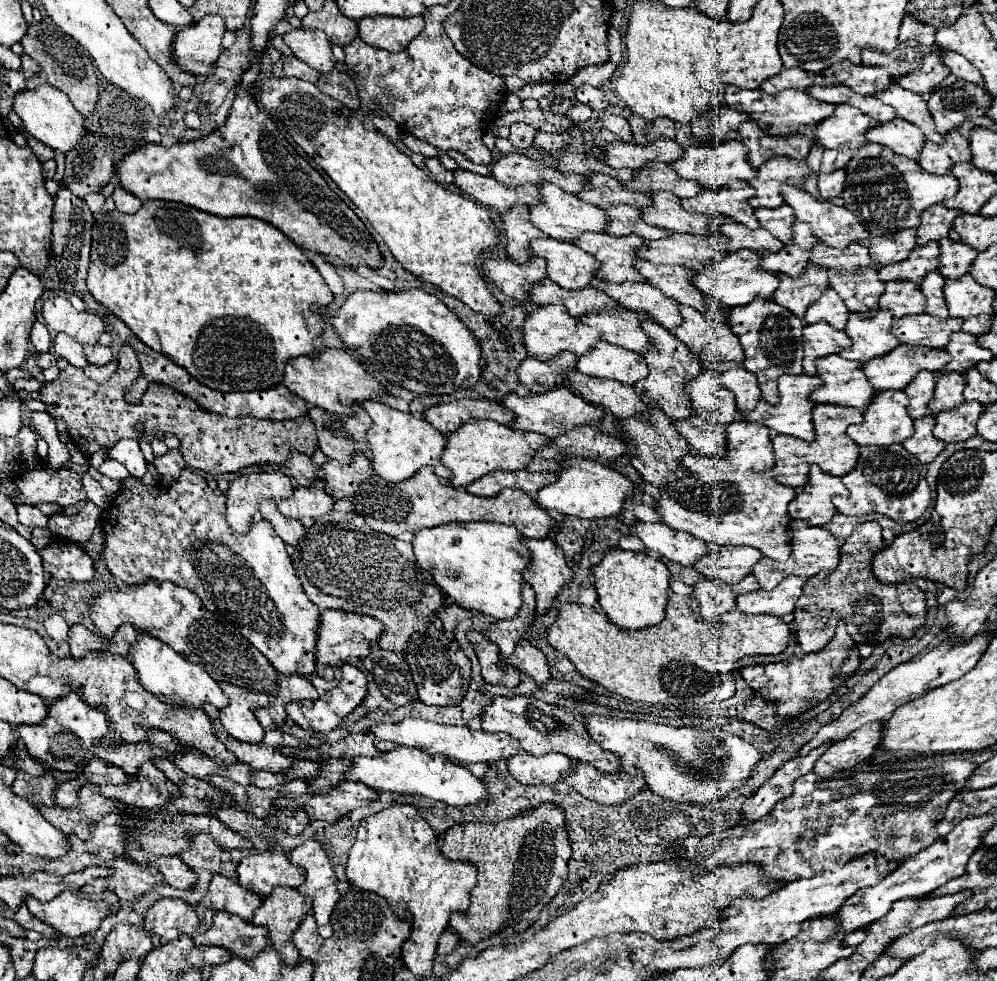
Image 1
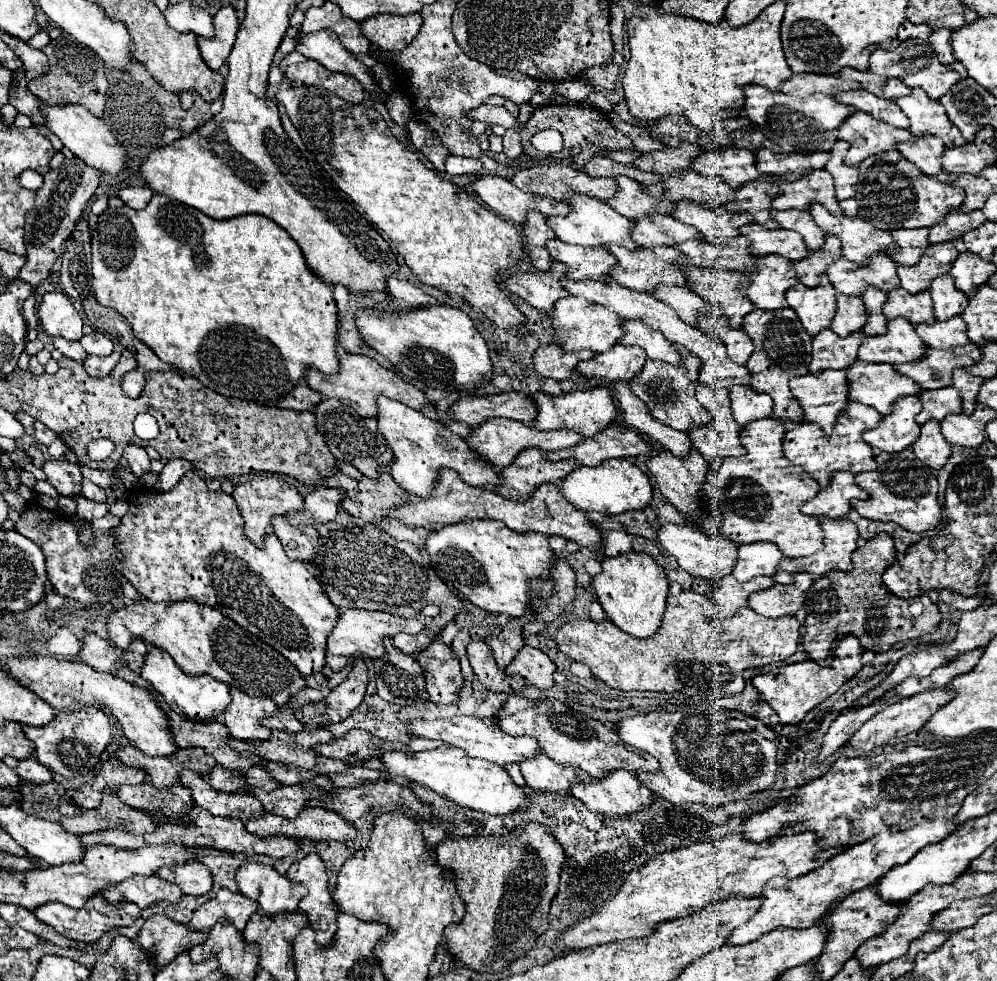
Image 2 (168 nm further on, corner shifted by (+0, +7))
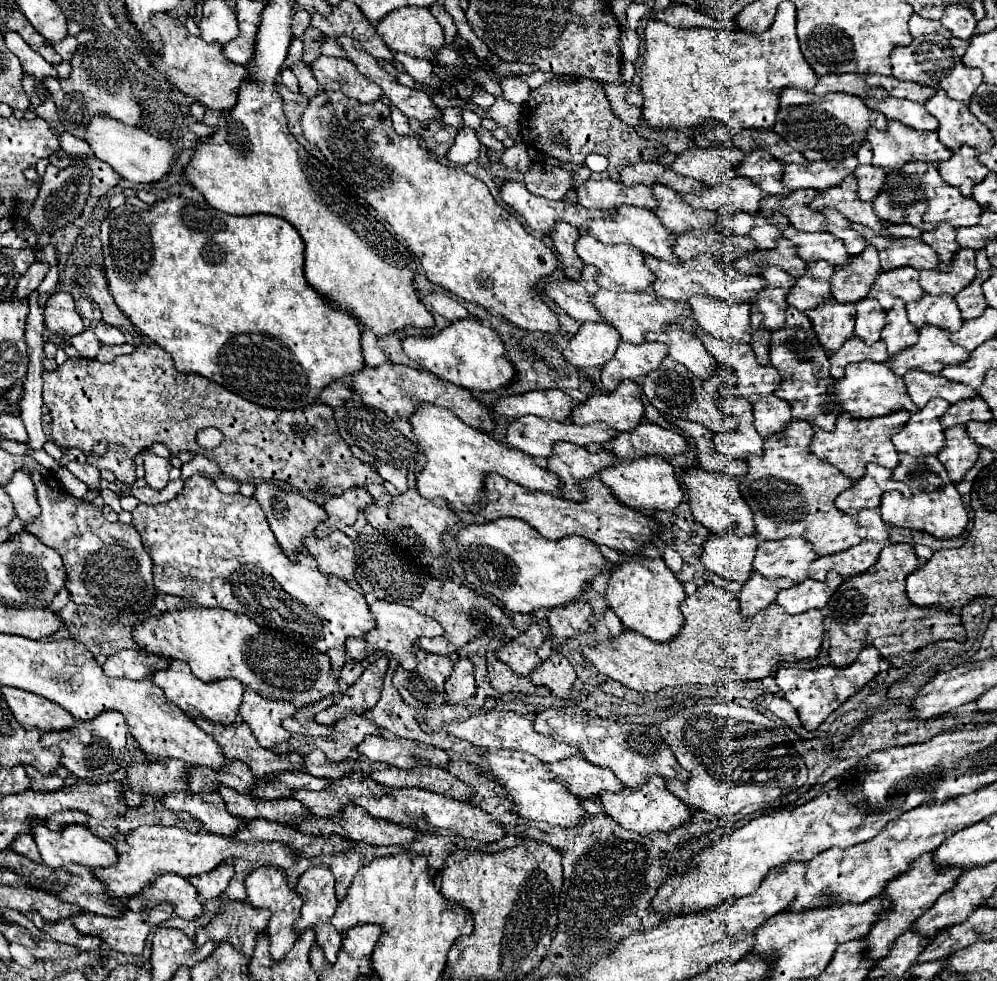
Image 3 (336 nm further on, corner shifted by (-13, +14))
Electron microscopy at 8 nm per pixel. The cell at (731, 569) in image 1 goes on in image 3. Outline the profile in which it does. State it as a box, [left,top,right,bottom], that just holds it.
[754,537,816,583]

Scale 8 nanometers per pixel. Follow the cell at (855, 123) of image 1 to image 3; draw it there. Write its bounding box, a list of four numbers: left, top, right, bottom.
[866,121,952,169]

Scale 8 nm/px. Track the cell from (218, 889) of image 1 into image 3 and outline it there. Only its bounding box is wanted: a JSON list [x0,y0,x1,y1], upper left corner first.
[194,901,268,959]

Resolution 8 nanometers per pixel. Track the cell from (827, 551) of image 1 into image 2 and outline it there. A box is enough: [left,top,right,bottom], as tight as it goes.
[773,518,857,584]

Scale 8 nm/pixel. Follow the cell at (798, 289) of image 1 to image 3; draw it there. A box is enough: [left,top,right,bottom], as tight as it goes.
[806,299,856,355]

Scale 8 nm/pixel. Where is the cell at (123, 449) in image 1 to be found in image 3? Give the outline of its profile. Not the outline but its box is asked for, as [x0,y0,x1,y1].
[144,451,170,491]

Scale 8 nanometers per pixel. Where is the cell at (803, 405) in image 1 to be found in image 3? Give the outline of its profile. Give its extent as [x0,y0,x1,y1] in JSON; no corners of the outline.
[834,361,916,417]

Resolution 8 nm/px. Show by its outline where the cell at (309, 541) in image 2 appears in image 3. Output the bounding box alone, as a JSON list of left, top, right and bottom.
[306,531,358,583]

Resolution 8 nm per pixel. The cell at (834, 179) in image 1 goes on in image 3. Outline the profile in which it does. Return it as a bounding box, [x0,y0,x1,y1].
[854,165,886,203]

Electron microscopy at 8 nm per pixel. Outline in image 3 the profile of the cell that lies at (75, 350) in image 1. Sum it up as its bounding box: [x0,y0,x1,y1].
[70,329,100,359]

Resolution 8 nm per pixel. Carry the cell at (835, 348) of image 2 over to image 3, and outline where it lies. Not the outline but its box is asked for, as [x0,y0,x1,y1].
[830,337,888,379]

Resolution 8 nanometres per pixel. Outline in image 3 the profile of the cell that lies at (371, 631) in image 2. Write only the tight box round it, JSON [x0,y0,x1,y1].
[346,601,444,671]

